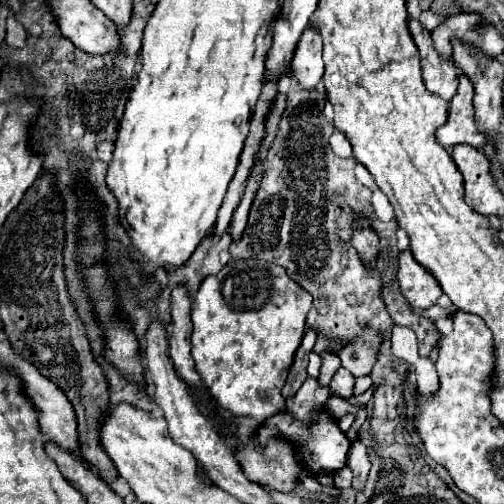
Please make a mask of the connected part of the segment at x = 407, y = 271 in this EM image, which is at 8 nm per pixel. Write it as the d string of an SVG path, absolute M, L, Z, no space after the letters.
M409 250L401 252L401 256L399 256L397 278L399 278L399 284L401 284L403 296L419 312L435 306L439 296L443 294L441 286L437 284L437 278L433 274L429 274L427 268L417 264Z

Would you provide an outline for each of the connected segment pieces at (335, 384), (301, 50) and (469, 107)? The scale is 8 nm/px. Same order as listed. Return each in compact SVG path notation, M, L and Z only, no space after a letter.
M339 368L331 380L331 394L341 398L351 398L355 388L355 376L347 368Z
M313 26L305 28L291 62L291 72L303 88L313 88L323 78L321 46L323 46L323 40L319 30Z
M459 76L459 88L449 104L449 118L445 126L437 130L437 142L443 148L453 148L455 144L469 144L473 148L483 148L487 144L487 136L479 132L473 116L473 84L469 78Z

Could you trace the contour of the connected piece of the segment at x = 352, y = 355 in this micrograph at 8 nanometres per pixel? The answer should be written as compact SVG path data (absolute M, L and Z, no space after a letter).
M365 328L353 342L343 346L337 354L343 366L347 366L355 376L369 376L377 362L381 342L383 338L379 332Z

